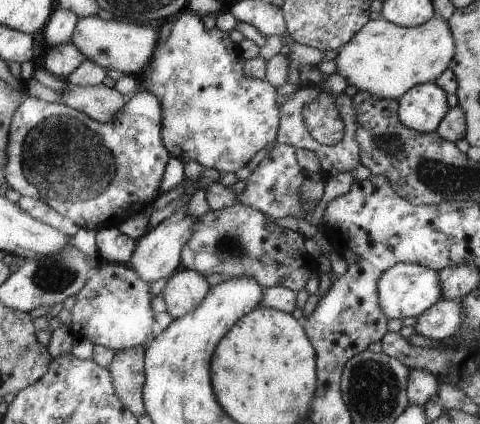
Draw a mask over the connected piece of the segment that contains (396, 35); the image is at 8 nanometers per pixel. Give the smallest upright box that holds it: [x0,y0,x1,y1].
[335,16,457,100]

